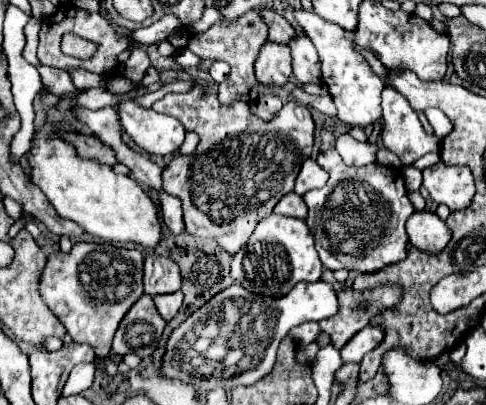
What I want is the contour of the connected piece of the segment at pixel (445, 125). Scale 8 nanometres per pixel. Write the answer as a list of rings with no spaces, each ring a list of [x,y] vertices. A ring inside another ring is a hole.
[[[429,108],[429,110],[425,110],[425,116],[427,116],[429,124],[433,126],[435,136],[437,136],[439,140],[443,140],[445,136],[449,136],[449,132],[453,130],[453,124],[449,122],[449,118],[447,118],[441,110],[437,110],[437,108]]]

